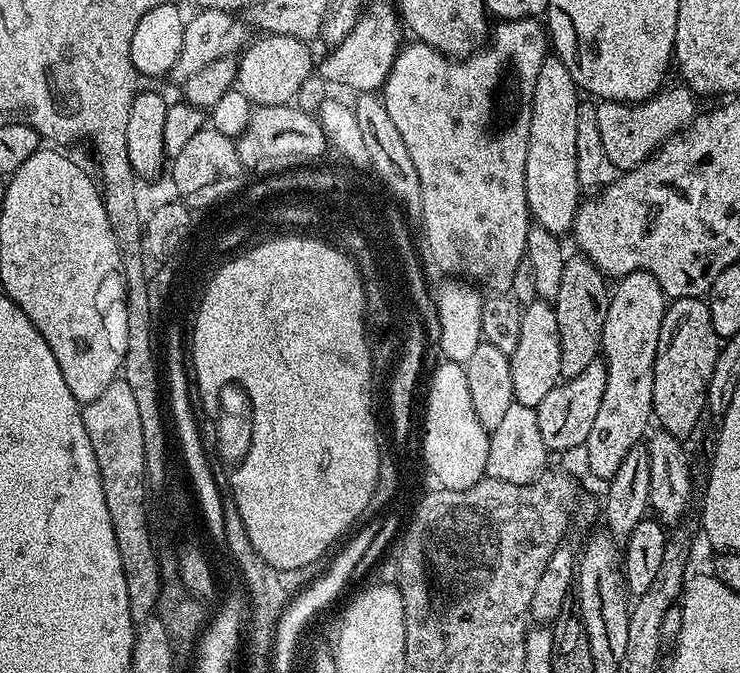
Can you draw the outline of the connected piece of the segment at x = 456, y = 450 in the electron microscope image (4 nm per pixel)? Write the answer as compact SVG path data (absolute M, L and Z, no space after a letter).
M447 359L441 363L432 372L432 381L428 384L428 406L422 414L428 417L428 460L440 476L439 487L457 492L485 479L490 432L482 426L482 422L478 422L478 414L474 414L463 363Z

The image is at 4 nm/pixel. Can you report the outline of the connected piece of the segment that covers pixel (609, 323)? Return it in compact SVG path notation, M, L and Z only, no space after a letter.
M632 272L619 277L617 284L620 285L617 288L615 285L610 292L600 339L602 359L608 365L606 394L602 394L602 407L594 418L590 438L582 445L582 452L588 455L589 470L601 482L612 479L618 466L622 466L622 458L626 458L649 431L648 420L650 424L653 419L654 358L658 354L658 334L666 307L666 297L654 274Z

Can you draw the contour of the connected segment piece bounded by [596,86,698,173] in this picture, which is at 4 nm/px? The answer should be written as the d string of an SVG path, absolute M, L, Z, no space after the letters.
M665 86L649 100L640 100L637 104L604 102L597 107L602 147L606 149L606 158L610 158L610 162L614 162L621 173L649 160L653 152L658 151L671 136L677 135L680 129L685 128L698 115L697 93L687 86L679 87Z

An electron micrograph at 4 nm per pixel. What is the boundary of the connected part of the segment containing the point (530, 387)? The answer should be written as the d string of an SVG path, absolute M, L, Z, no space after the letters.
M537 298L532 304L523 305L522 309L518 346L510 355L510 378L514 382L512 399L522 406L537 408L542 398L546 398L546 394L550 394L550 390L554 390L554 386L562 379L562 346L558 334L558 318L555 307L547 300Z

